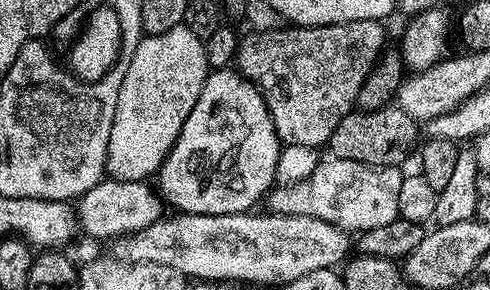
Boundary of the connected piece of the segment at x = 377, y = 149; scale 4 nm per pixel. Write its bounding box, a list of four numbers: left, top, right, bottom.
[330,105,418,167]

